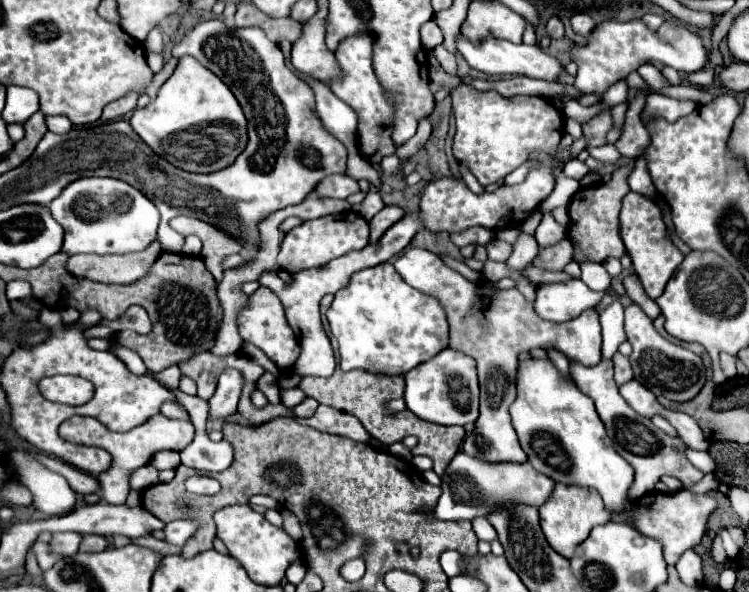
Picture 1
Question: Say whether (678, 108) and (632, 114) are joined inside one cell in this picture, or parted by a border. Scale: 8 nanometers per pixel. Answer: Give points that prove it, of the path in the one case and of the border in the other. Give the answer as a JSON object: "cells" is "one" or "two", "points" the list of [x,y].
{"cells":"two","points":[[645,125],[639,118],[639,115],[641,114],[641,112],[643,112],[648,96],[650,94],[653,94],[654,92]]}

